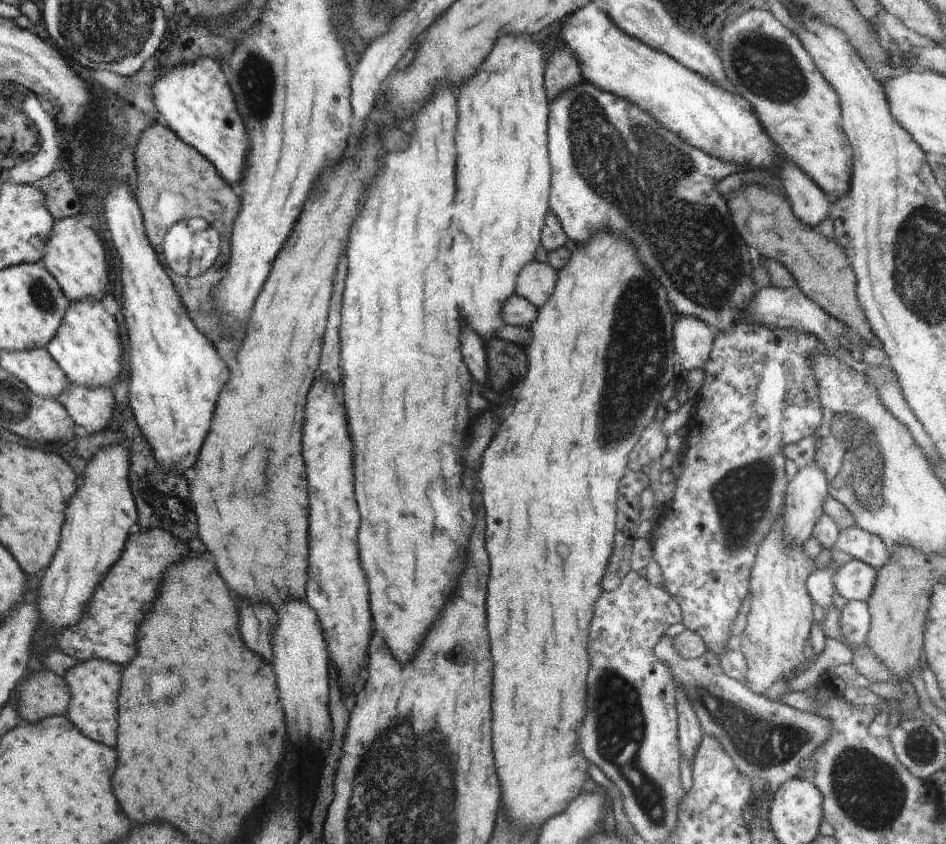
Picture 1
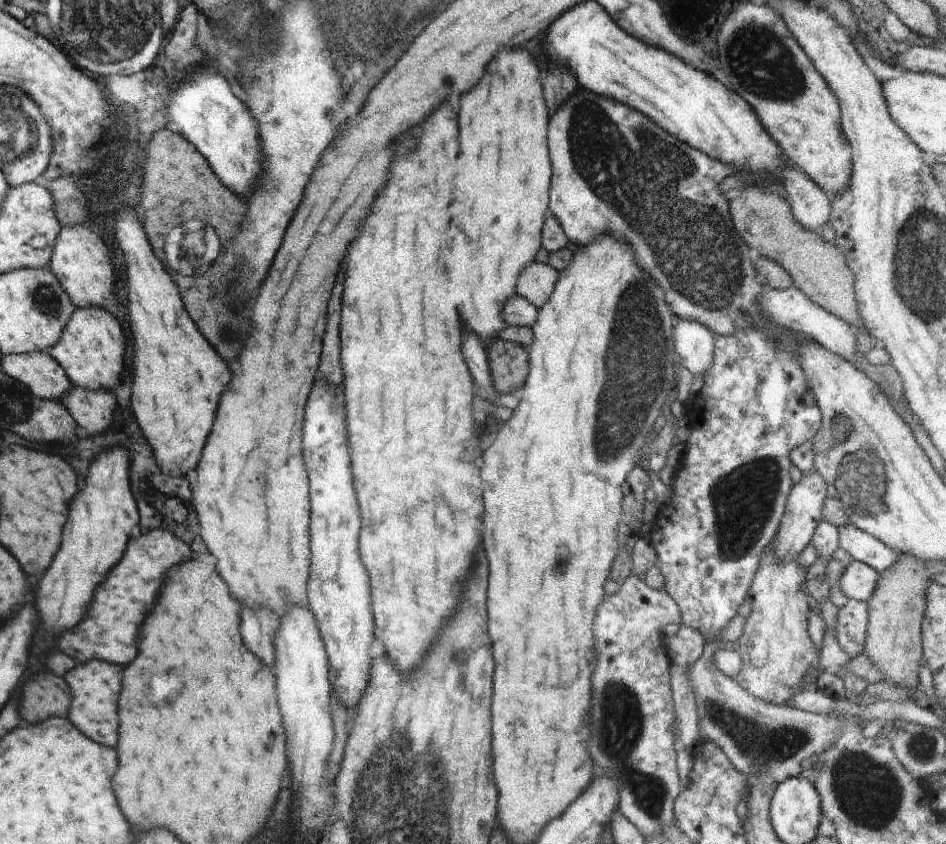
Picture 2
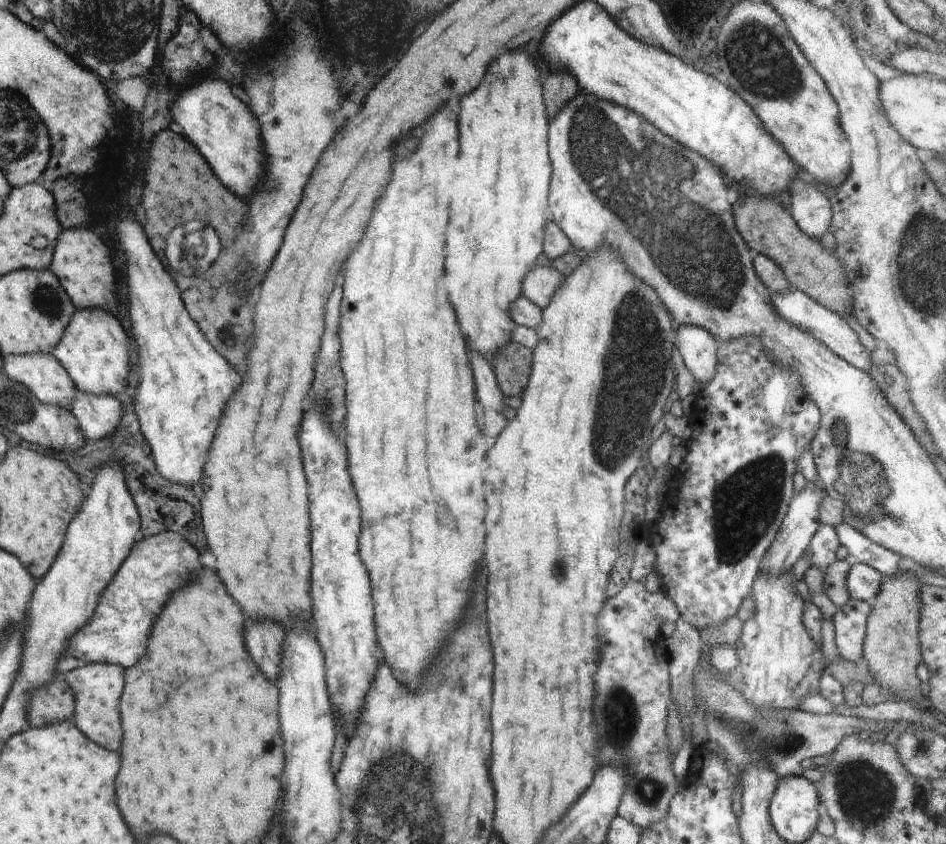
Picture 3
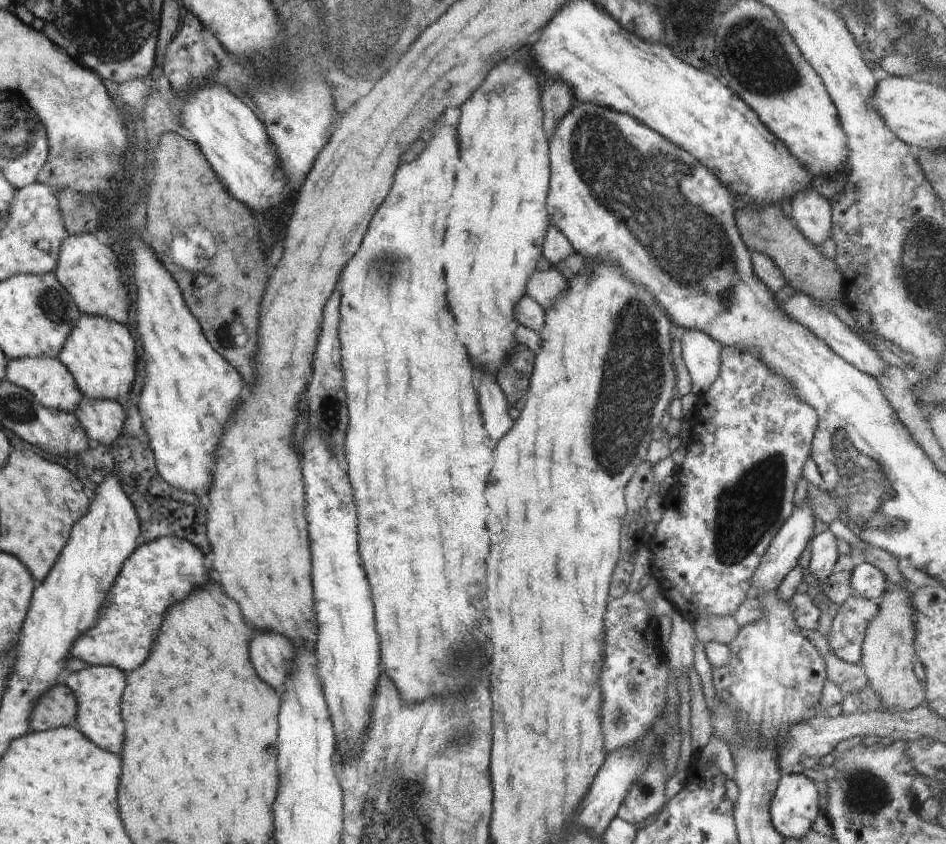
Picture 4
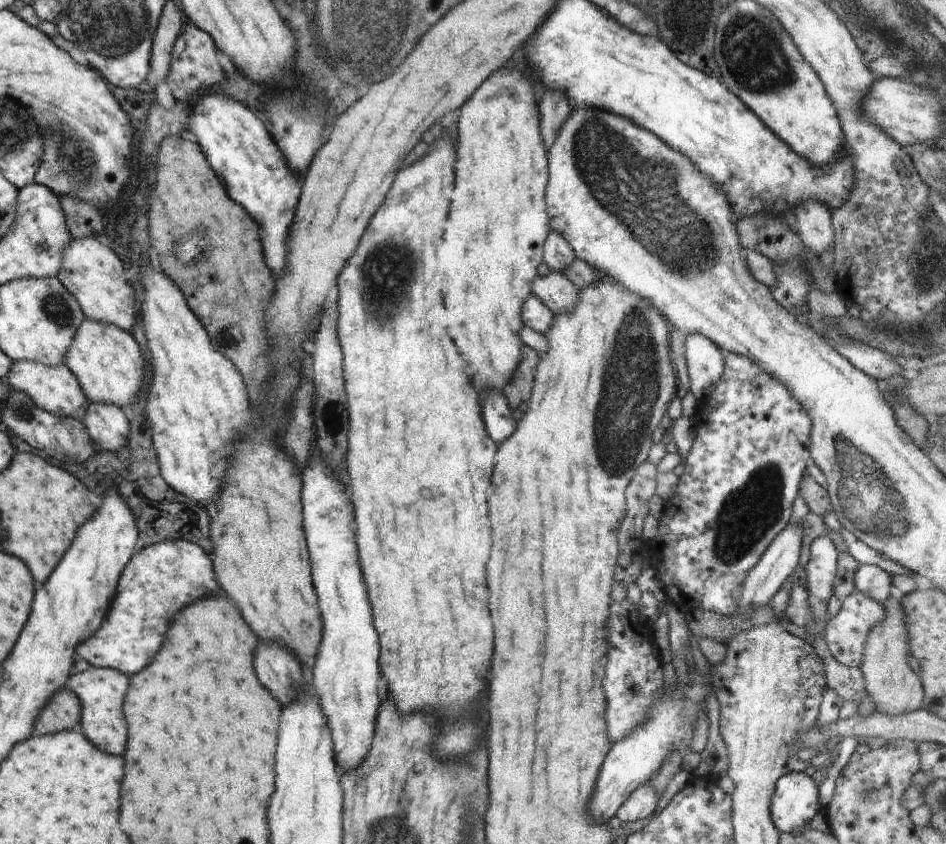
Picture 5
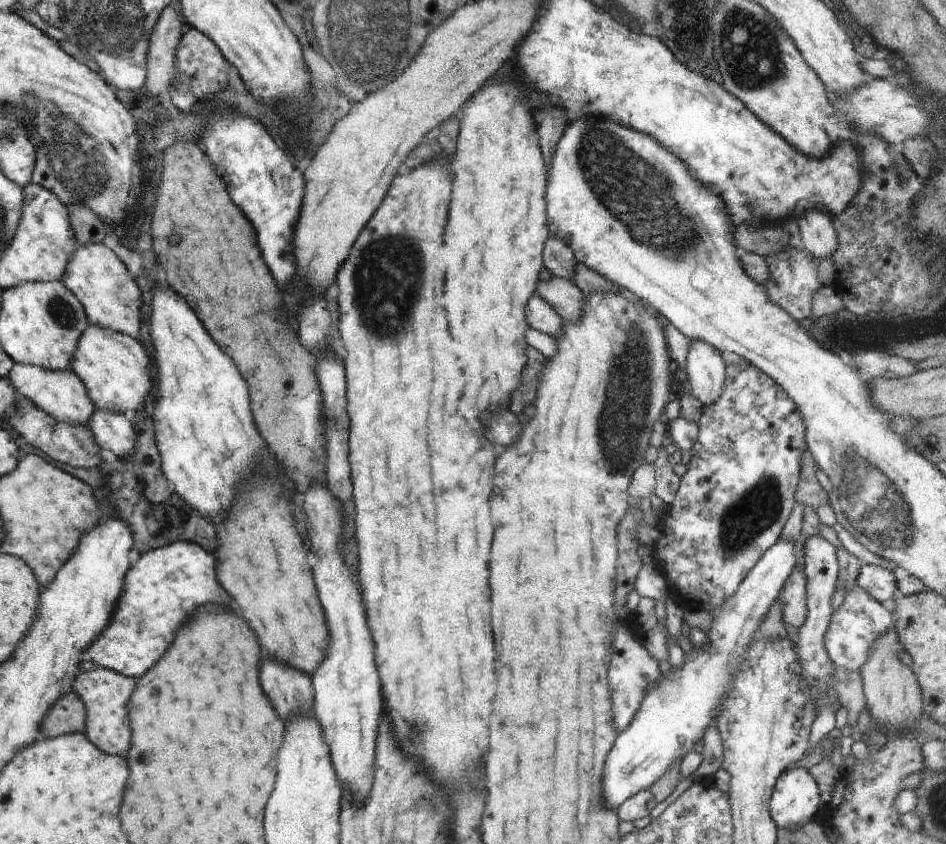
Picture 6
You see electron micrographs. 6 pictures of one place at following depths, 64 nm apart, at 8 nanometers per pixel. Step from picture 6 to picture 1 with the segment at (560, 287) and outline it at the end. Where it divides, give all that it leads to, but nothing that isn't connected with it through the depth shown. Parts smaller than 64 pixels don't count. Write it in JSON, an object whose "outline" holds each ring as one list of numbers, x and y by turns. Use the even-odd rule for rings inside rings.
{"outline":[[532,259,518,273,515,293,539,309,552,296,556,279,557,271,550,264]]}

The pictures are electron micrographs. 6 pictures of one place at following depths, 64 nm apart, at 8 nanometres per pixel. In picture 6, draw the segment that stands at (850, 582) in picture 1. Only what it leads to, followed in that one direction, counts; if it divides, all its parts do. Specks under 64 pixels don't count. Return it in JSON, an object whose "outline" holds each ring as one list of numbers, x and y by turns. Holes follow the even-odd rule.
{"outline":[[866,565,859,568,857,586,893,614,895,602,892,596,900,576,880,566]]}

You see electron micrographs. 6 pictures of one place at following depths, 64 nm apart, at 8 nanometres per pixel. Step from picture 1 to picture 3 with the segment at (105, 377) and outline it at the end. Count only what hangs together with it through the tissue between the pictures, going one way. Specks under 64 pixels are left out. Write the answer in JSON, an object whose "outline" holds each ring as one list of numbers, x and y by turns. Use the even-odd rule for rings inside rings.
{"outline":[[77,310,65,338,53,355,72,376,77,390,90,394,116,396,123,393,128,380,130,340,115,316,103,310]]}

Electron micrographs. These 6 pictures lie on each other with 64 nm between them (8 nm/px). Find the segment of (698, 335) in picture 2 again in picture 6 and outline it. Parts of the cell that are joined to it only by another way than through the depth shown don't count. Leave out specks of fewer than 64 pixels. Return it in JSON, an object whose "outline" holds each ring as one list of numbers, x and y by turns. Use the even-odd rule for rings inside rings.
{"outline":[[691,340,687,352,687,389,703,406,716,401,725,380,722,353,705,341]]}

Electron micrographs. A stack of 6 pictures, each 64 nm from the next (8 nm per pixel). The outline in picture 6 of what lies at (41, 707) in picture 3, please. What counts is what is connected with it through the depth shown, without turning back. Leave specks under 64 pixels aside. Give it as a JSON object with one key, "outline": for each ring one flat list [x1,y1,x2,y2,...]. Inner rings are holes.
{"outline":[[72,691,62,696,48,711,41,726,41,734,44,739,69,733,80,733,84,730,86,730,85,704]]}

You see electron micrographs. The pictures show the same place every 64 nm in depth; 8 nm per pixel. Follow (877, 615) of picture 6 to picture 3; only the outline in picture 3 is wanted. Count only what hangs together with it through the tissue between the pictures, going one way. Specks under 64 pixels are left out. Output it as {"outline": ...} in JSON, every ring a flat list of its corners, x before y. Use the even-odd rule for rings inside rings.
{"outline":[[852,598,837,608,832,616,836,648,844,660,858,662,863,657,863,640,870,610,872,604]]}

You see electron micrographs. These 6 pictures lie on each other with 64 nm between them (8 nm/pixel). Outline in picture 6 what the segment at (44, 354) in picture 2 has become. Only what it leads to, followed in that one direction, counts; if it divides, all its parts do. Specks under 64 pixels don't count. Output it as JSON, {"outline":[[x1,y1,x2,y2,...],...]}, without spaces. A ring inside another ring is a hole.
{"outline":[[16,364,8,375,16,392,28,398,38,409,64,423,87,425,95,412,86,387,78,376,69,369,51,370,39,365]]}

